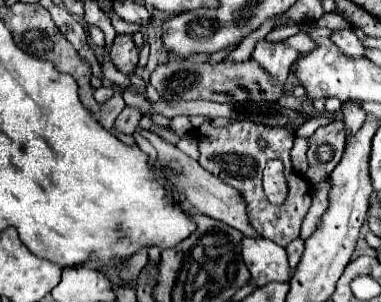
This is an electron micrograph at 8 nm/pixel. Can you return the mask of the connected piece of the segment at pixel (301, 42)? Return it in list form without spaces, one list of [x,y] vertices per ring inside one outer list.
[[[299,32],[299,34],[291,36],[291,38],[287,38],[287,44],[289,44],[289,46],[293,46],[295,50],[303,52],[303,54],[307,54],[309,50],[313,50],[313,48],[315,48],[315,42],[313,42],[313,40],[311,40],[311,36],[307,36],[305,32]]]

